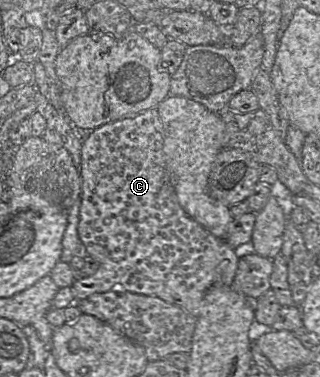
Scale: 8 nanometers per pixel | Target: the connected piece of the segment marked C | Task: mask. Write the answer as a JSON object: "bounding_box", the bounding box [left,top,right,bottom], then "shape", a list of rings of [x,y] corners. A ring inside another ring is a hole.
{"bounding_box":[71,108,238,317],"shape":[[[150,108],[131,117],[124,117],[111,123],[101,125],[89,133],[84,133],[81,147],[81,206],[78,224],[78,236],[90,254],[98,262],[97,271],[85,277],[78,277],[71,286],[76,301],[95,294],[104,293],[112,289],[125,289],[126,291],[158,297],[167,303],[179,306],[194,317],[199,316],[200,306],[206,291],[213,285],[231,286],[238,265],[238,256],[235,249],[230,247],[225,240],[221,240],[207,231],[198,222],[190,218],[179,204],[177,195],[171,185],[164,161],[163,153],[163,124],[157,108]]]}

